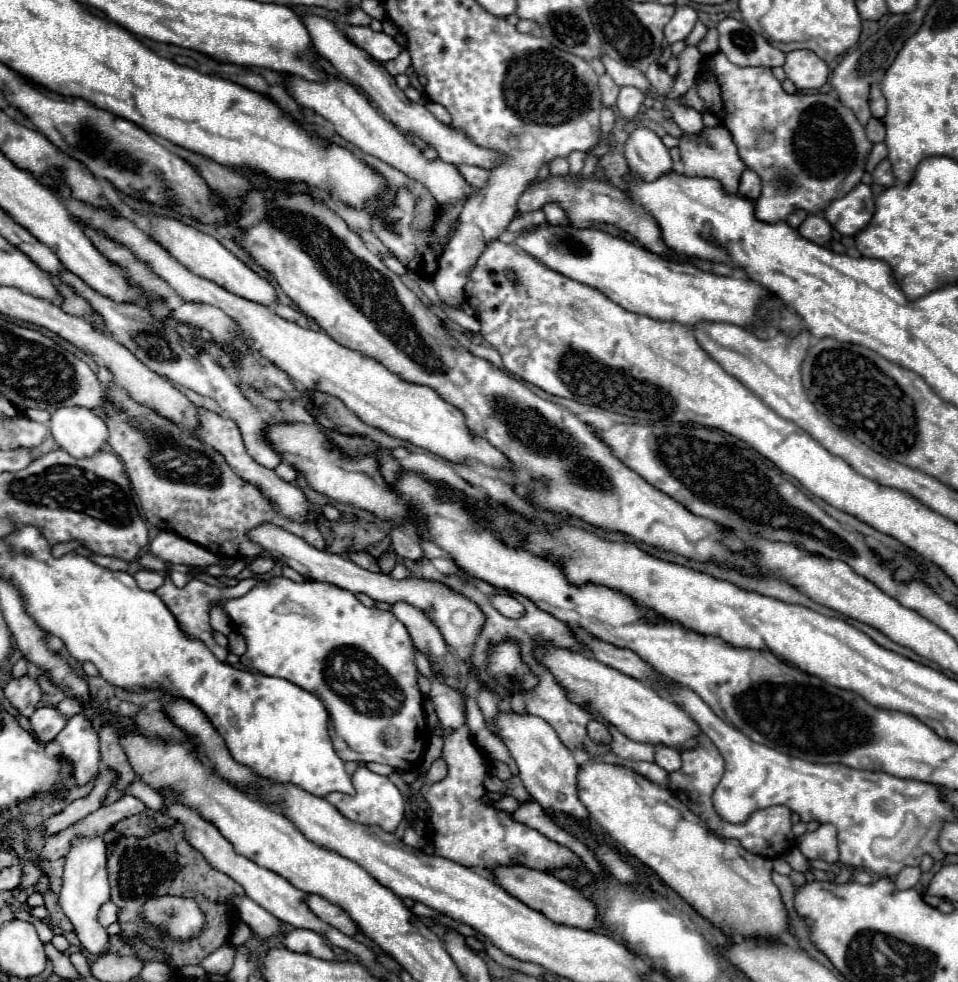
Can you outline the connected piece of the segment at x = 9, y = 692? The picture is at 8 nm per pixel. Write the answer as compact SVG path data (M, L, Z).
M23 675L19 679L9 679L5 685L5 697L19 713L31 717L31 713L37 709L37 703L41 701L41 689L35 679Z

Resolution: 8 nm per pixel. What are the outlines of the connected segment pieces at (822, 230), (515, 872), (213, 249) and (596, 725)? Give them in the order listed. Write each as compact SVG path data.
M809 215L799 227L799 233L817 245L827 245L831 241L831 231L831 223L821 215Z
M523 865L497 867L495 869L495 881L499 881L499 885L507 893L511 893L519 901L523 901L527 907L543 913L547 919L551 919L557 925L569 925L569 927L577 927L577 929L585 929L585 931L591 931L597 927L595 903L591 899L587 899L583 893L579 893L575 887L559 881L557 877L553 877L549 873L527 869Z
M165 217L151 219L151 237L159 245L163 245L177 261L181 261L185 267L189 267L193 273L215 281L223 289L227 289L227 291L231 291L243 299L255 301L255 303L265 305L265 307L277 307L279 301L277 301L275 287L265 277L251 271L241 259L237 259L231 251L227 251L217 239L213 239L213 237L209 237L209 235L205 235L205 233L197 231L195 227L189 227L181 221L165 219Z
M591 721L591 725L587 725L587 731L589 731L589 737L599 743L599 745L609 745L611 743L611 733L607 729L605 723L599 723L599 721Z

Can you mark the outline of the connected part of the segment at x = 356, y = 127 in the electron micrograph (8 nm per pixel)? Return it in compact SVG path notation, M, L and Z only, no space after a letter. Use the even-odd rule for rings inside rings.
M323 73L323 77L325 77L323 83L313 83L313 81L289 77L289 81L287 81L289 93L297 99L297 103L301 107L313 109L317 115L321 115L327 121L331 121L333 127L335 127L335 131L343 139L347 139L349 143L357 145L361 151L365 151L365 153L369 153L373 157L379 157L381 161L393 165L395 169L403 171L411 179L423 183L433 193L433 197L439 201L439 205L453 203L453 201L457 201L457 199L473 193L471 187L463 181L463 177L459 177L459 171L457 171L455 165L443 163L441 159L437 159L433 163L427 161L423 157L423 153L407 139L407 135L401 133L391 121L383 119L377 113L377 109L357 89L353 89L351 85L347 85L341 79L329 77L327 73Z

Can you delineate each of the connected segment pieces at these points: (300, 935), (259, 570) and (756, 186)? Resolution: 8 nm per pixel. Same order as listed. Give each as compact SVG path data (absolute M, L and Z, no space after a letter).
M291 929L289 933L285 933L281 937L281 943L285 945L285 949L295 951L295 953L305 951L305 953L319 957L319 959L327 959L327 961L335 959L335 953L325 943L325 939L319 933L309 931L309 929Z
M257 557L257 559L253 559L253 561L249 563L249 569L251 569L253 573L257 573L257 575L269 573L273 567L275 567L275 559L271 559L271 557Z
M745 169L741 175L741 185L739 185L739 195L747 199L757 199L761 195L761 179L755 171Z

